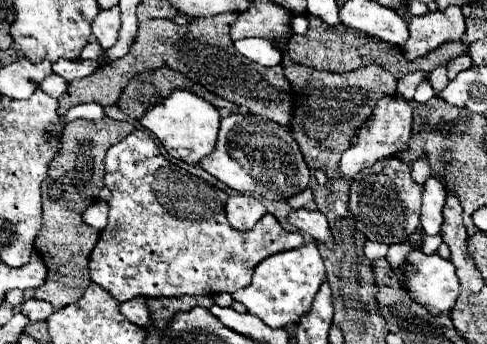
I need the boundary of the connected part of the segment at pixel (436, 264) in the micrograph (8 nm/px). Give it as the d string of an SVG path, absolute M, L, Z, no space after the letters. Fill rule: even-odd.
M411 250L403 264L399 266L399 284L407 294L411 294L411 300L421 302L429 310L429 314L449 314L455 306L455 300L459 296L459 278L455 274L455 266L451 266L449 260L443 260L439 254L427 256L421 250ZM407 266L413 266L413 272L407 272Z

